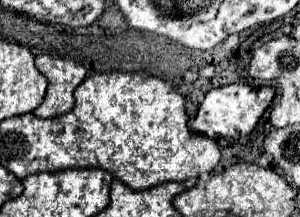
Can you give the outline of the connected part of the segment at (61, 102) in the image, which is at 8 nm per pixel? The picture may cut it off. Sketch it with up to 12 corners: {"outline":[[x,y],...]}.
{"outline":[[39,55],[49,79],[37,117],[73,109],[73,91],[87,69],[59,55]]}

